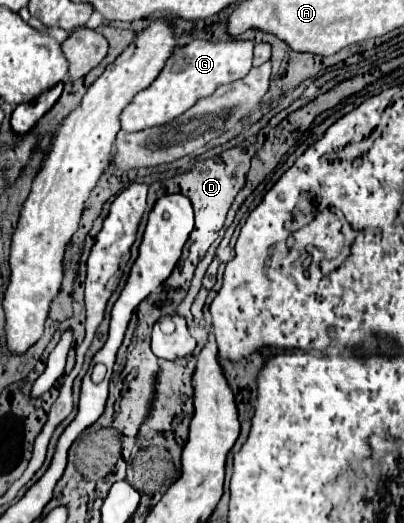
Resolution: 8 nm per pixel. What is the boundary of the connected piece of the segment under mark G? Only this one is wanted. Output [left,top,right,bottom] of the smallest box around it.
[122,40,252,132]

